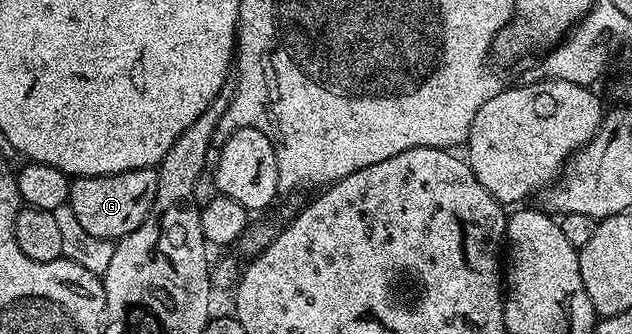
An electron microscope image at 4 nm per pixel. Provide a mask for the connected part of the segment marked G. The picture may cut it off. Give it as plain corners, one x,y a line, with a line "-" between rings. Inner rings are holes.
136,168
128,172
116,172
108,176
84,176
74,178
70,184
69,206
76,212
76,220
92,236
117,240
136,232
144,224
144,216
152,212
156,200
158,171
154,168

